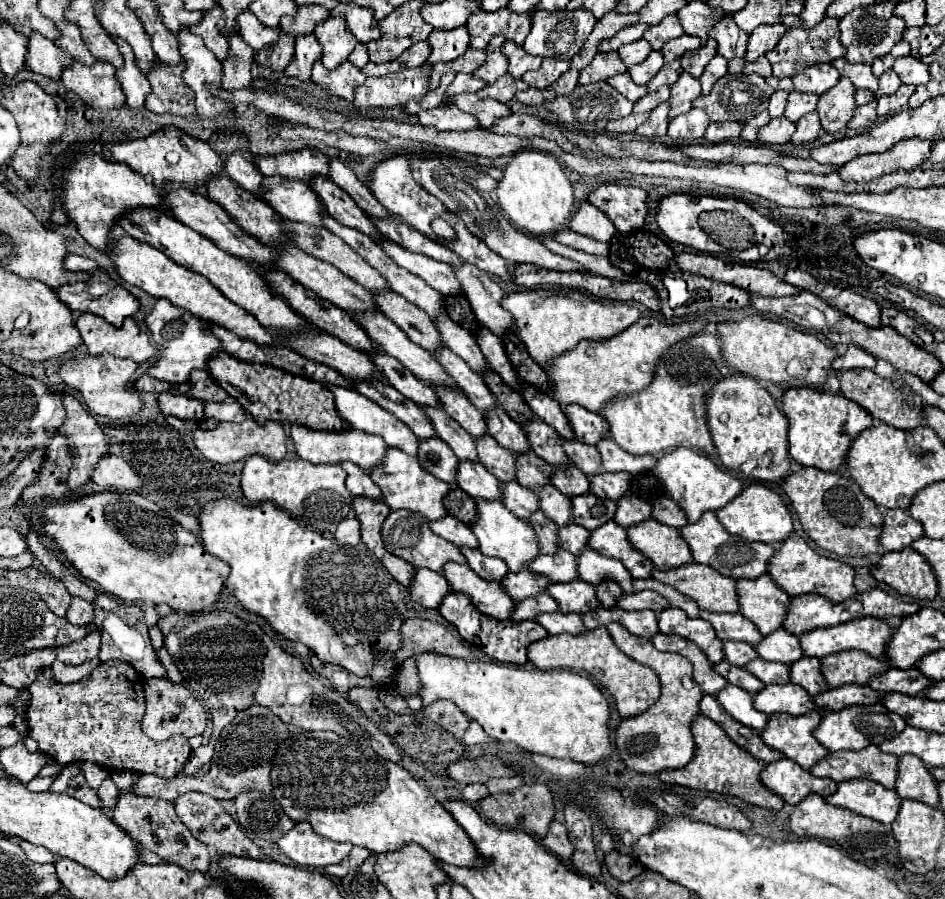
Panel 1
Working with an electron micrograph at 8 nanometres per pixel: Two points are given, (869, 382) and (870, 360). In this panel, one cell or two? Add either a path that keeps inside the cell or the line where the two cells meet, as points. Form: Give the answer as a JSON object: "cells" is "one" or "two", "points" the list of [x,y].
{"cells":"two","points":[[835,373],[836,371],[847,371],[848,369],[857,368],[874,370]]}

